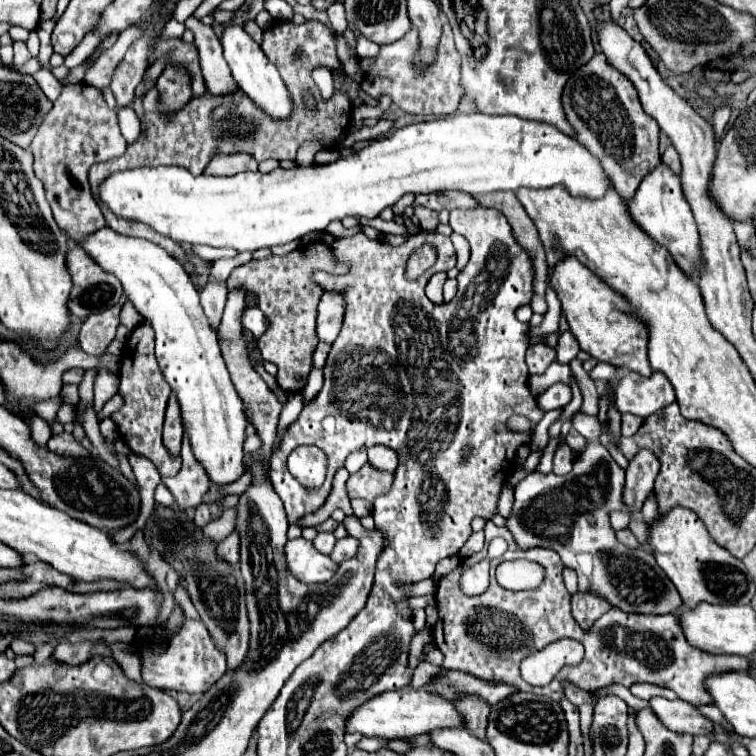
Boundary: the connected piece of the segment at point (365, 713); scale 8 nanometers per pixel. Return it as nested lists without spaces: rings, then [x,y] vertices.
[[[402,687],[398,691],[386,691],[372,697],[346,723],[346,731],[358,731],[364,737],[384,737],[384,739],[404,739],[416,735],[428,735],[438,729],[462,729],[462,715],[456,711],[454,703],[442,695],[434,695],[426,689]]]

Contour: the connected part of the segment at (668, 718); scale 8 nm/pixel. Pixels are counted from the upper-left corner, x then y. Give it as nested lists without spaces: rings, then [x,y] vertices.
[[[652,697],[650,707],[670,731],[690,733],[690,735],[714,733],[714,723],[686,701],[680,701],[680,699],[668,701],[664,697]]]

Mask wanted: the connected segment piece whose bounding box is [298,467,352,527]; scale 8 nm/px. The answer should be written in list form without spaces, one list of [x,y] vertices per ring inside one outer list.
[[[344,467],[338,469],[338,473],[334,475],[334,483],[332,483],[332,493],[326,499],[326,503],[320,507],[320,511],[316,511],[314,515],[304,515],[302,523],[298,523],[300,527],[316,527],[320,523],[324,523],[330,513],[334,509],[342,509],[346,515],[352,515],[352,507],[350,507],[350,499],[346,495],[346,481],[348,481],[348,471]]]

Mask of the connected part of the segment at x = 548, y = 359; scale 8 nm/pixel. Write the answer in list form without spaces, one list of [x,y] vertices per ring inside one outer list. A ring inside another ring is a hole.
[[[542,343],[532,345],[526,351],[526,365],[528,365],[530,375],[542,375],[554,359],[556,359],[556,353],[548,345],[542,345]]]

